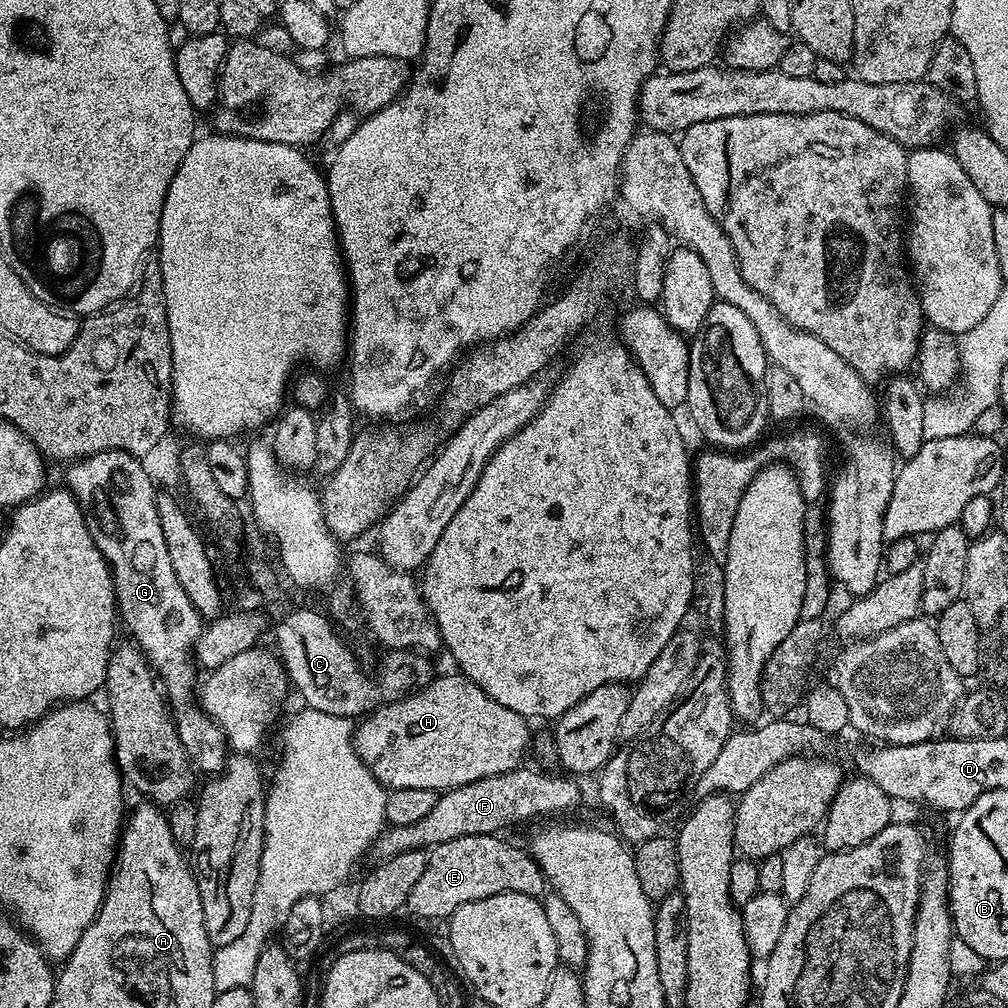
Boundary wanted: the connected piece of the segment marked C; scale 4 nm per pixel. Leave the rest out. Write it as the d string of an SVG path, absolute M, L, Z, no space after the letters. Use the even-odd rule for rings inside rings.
M292 608L274 624L275 651L288 671L289 681L295 691L296 688L300 691L307 707L322 710L322 714L360 718L381 704L391 704L415 692L422 682L433 679L434 671L428 661L431 659L415 650L389 651L389 656L380 664L380 673L367 676L355 654L348 649L347 642L332 629L333 621L321 612L312 608Z

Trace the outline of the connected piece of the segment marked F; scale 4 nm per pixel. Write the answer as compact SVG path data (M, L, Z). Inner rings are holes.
M521 766L506 774L494 774L466 786L447 789L443 794L437 795L434 810L430 810L430 814L426 814L422 822L414 822L414 826L385 827L375 842L374 852L377 852L380 860L388 860L406 850L431 850L454 838L500 834L507 824L520 824L523 820L534 819L535 816L544 816L550 812L568 812L579 806L580 788L571 775L551 776L548 772L539 772L536 768L528 767Z

